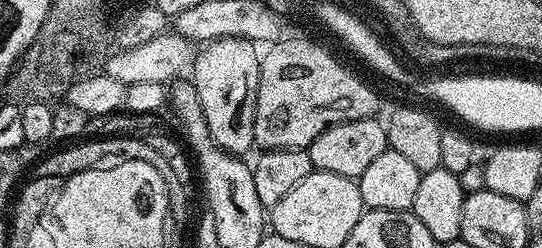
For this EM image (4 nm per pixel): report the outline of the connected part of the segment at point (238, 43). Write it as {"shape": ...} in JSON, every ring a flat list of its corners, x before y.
{"shape":[[246,38,214,39,195,55,190,81,196,88,209,134,214,143,235,156,244,156,255,145,255,92,259,86,261,53]]}

